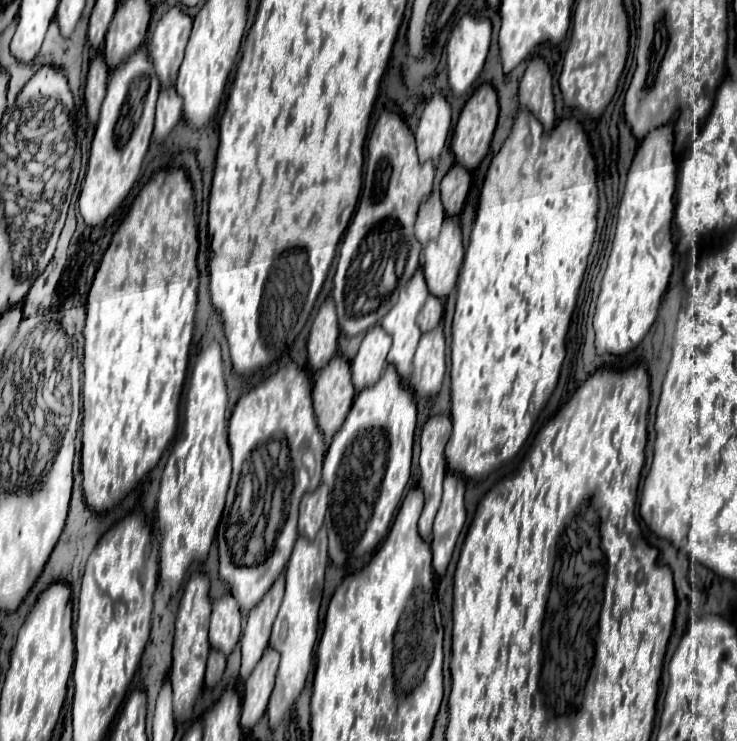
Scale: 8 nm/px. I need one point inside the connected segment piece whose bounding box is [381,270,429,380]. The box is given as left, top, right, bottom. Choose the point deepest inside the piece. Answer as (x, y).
(401, 322)

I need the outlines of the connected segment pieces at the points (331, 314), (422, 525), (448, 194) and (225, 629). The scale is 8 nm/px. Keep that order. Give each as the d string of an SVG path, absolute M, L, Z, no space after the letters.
M327 298L315 316L307 338L307 362L311 370L321 370L335 356L337 336L339 336L339 324L335 304L331 298Z
M447 414L431 416L421 430L421 488L425 492L425 506L419 518L419 534L429 540L433 518L441 502L441 482L447 472L445 444L451 434L451 420Z
M453 164L451 170L445 174L445 178L441 180L441 200L445 206L447 218L459 216L463 202L467 198L469 186L471 186L469 170L465 170L459 164Z
M229 592L213 600L211 624L209 624L209 644L211 648L231 654L241 634L241 612L235 596Z

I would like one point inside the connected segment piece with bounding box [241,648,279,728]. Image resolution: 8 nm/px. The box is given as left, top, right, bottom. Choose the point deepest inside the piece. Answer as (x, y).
(258, 687)

